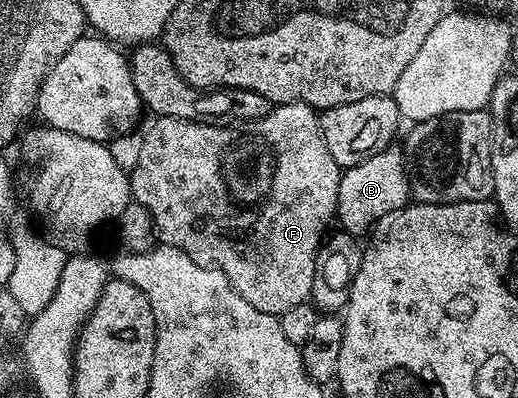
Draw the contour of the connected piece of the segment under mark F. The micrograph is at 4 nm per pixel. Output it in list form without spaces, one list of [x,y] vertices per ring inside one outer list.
[[[283,102],[274,105],[269,114],[261,118],[259,141],[273,153],[273,179],[264,202],[241,209],[230,198],[229,189],[222,185],[218,173],[229,147],[235,142],[232,125],[159,117],[152,121],[149,131],[141,138],[137,159],[128,176],[132,201],[147,208],[153,218],[156,237],[166,246],[179,248],[188,258],[195,260],[195,264],[221,270],[235,292],[239,292],[251,308],[259,308],[259,312],[279,316],[287,312],[287,308],[295,308],[295,304],[310,301],[317,249],[326,237],[329,221],[332,223],[337,213],[339,180],[343,173],[343,167],[333,159],[331,152],[327,152],[318,111],[302,102]]]

